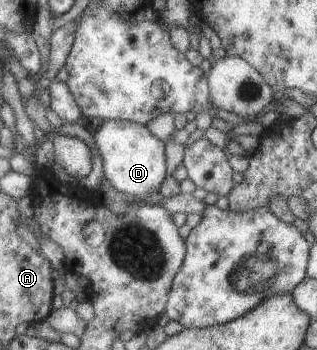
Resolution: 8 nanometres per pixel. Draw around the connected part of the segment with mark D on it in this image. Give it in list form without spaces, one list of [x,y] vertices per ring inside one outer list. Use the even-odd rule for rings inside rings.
[[[105,120],[94,134],[102,157],[104,176],[126,196],[151,195],[159,191],[165,179],[165,142],[153,135],[146,125],[129,120]]]

